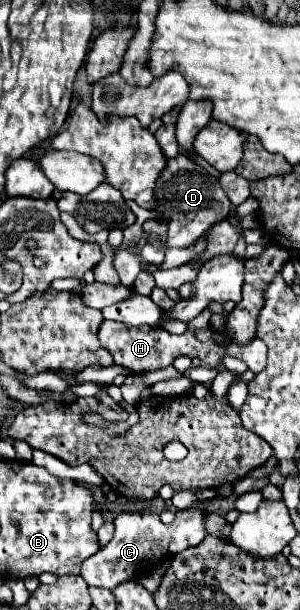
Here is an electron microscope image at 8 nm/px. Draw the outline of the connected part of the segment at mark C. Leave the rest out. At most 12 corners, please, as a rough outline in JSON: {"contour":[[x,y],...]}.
{"contour":[[202,510],[122,512],[114,538],[82,562],[88,586],[114,590],[200,544]]}

